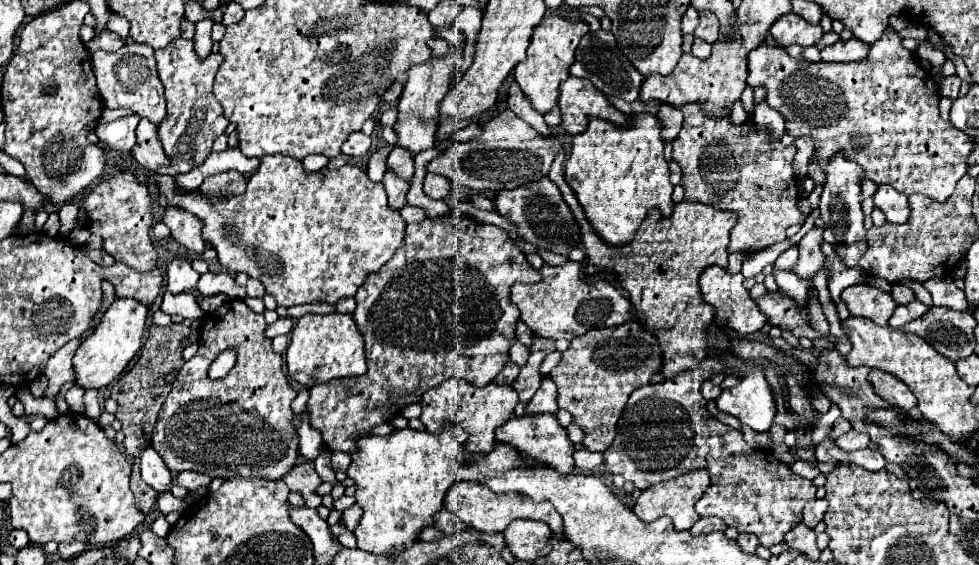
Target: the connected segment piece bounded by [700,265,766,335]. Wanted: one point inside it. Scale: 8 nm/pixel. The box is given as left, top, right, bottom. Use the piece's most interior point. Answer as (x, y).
(734, 308)

